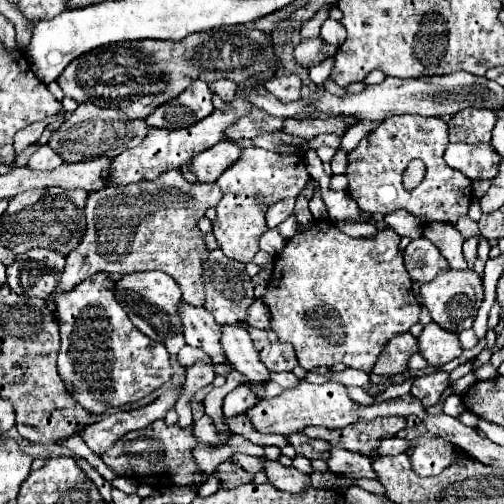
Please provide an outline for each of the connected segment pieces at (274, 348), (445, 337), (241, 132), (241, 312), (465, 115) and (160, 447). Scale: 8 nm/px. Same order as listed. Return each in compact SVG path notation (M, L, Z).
M270 343L268 347L264 347L260 351L260 361L270 369L270 371L292 371L298 361L296 361L296 353L294 347L290 343Z
M434 321L424 325L418 337L418 349L430 365L446 365L462 353L458 333L446 331Z
M252 107L252 111L238 119L238 123L234 123L232 127L226 129L226 137L224 139L240 139L240 137L246 137L246 139L252 139L264 131L278 131L282 127L282 117L270 117L266 115L262 109L258 107Z
M214 249L208 253L208 257L204 259L204 291L206 291L206 299L204 299L204 307L214 315L216 323L242 323L242 319L246 317L246 309L254 303L254 287L250 281L250 275L246 273L244 265L228 259L222 251Z
M462 109L448 121L450 143L480 143L490 141L496 123L496 113L490 109Z
M162 421L162 427L156 427L158 423L146 427L140 437L128 439L122 437L110 451L102 453L102 461L116 471L118 475L132 477L138 483L154 485L154 487L172 487L172 485L190 485L194 491L198 491L198 485L206 481L206 477L200 475L196 469L196 463L190 455L190 451L198 445L198 439L192 437L192 427L180 429L178 425L166 425Z

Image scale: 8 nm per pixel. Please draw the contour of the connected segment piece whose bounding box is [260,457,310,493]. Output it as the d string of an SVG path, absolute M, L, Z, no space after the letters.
M260 457L262 463L266 463L264 473L268 475L268 481L282 491L302 491L306 485L310 485L310 477L306 473L300 473L294 467L284 467L278 461L270 461L266 457Z

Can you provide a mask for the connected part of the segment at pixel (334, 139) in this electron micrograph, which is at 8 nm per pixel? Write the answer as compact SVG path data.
M326 133L326 135L320 135L320 137L316 137L314 141L308 141L308 147L310 147L310 149L318 149L320 145L328 145L328 147L340 149L340 143L342 143L342 137Z

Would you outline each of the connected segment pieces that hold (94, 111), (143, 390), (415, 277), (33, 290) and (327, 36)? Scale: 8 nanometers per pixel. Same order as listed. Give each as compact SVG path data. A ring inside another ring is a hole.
M82 103L78 109L70 115L68 121L62 123L60 129L52 131L52 137L48 145L66 161L66 163L80 163L86 159L96 159L98 155L116 157L124 149L136 147L148 131L148 125L142 119L128 119L126 115L114 111L114 109L100 109L92 103Z
M96 273L70 291L54 295L62 347L58 373L74 399L98 415L110 407L134 403L172 377L170 357L162 343L142 335L112 293L112 279Z
M426 237L410 241L410 245L404 249L404 265L410 279L418 283L428 283L438 271L448 269L446 259Z
M34 247L22 255L14 257L14 263L6 267L6 277L8 277L8 285L12 287L12 291L20 293L20 295L28 295L28 297L48 297L56 285L58 279L62 277L64 271L64 263L66 257L54 249L42 249L42 247Z
M326 19L320 27L320 37L330 43L330 45L342 45L344 39L346 39L346 29L342 27L340 21L334 21L334 19Z

